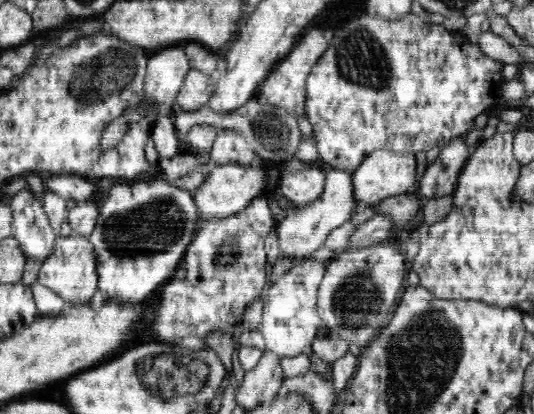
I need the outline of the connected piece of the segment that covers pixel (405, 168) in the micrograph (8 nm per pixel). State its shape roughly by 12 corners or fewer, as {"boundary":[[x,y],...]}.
{"boundary":[[381,148],[352,171],[368,208],[417,187],[416,152]]}

